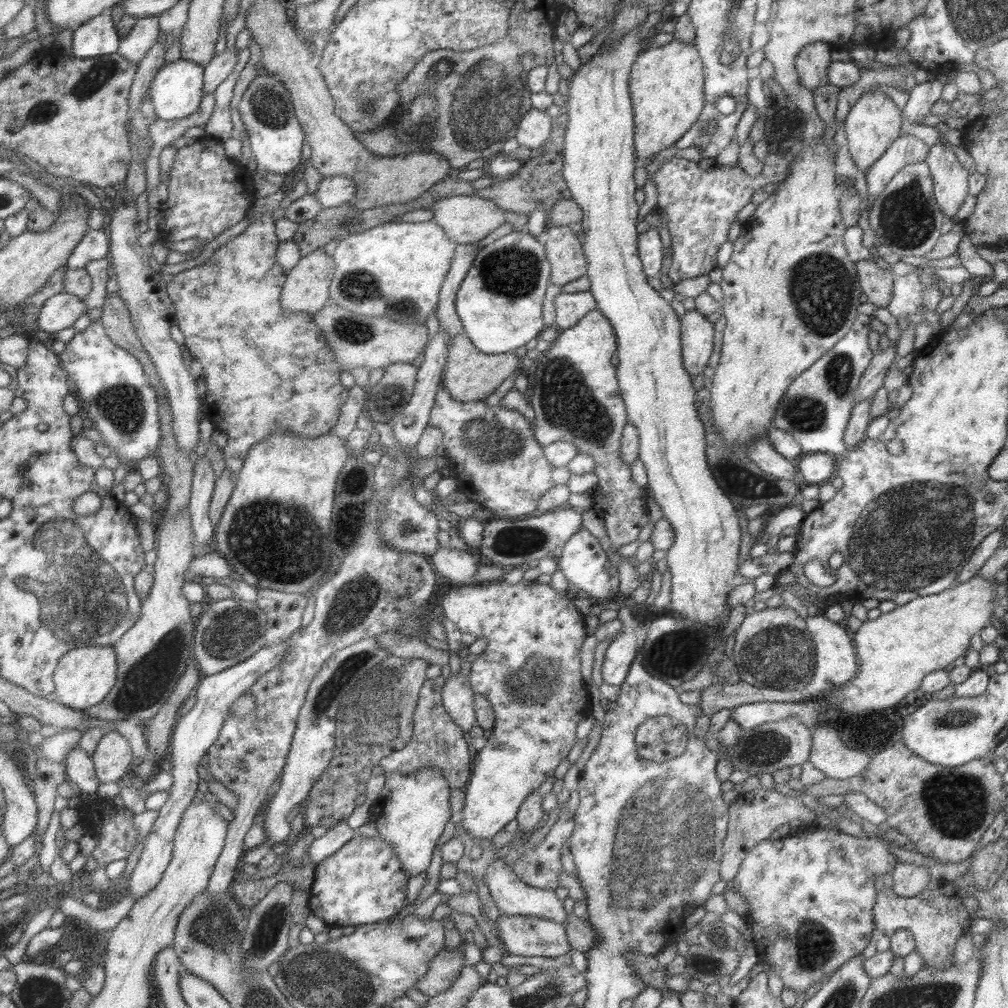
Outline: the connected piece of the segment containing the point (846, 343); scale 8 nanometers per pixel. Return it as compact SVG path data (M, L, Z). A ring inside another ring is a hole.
M858 314L852 326L824 355L796 376L777 402L770 424L788 432L806 453L827 453L841 457L847 446L842 441L845 425L854 402L852 392L857 388L864 368L871 360L867 347L868 324L872 316Z

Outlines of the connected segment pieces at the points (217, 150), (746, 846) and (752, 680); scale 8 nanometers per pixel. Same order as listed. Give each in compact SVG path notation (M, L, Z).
M205 135L193 142L191 146L178 149L169 171L168 195L161 204L161 212L165 216L163 226L161 226L161 230L163 230L161 240L170 243L187 240L187 238L199 238L207 244L225 228L237 224L251 212L253 207L252 186L250 171L232 158L225 156L221 141L217 138Z
M758 787L752 791L739 793L728 805L728 825L722 842L722 857L719 863L720 880L729 883L735 878L744 856L760 842L767 840L769 834L781 824L798 819L806 821L813 819L811 811L801 803L796 796L783 795L773 789Z
M787 605L768 608L746 614L735 631L733 664L739 680L755 688L801 690L813 676L816 658L815 647L804 620Z

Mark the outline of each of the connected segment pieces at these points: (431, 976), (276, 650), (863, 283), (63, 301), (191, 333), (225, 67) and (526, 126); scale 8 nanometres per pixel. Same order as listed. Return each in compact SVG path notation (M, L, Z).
M463 941L458 948L437 952L437 955L429 962L429 970L419 978L415 990L421 994L433 997L439 994L457 979L463 967Z
M289 638L279 641L275 645L263 645L257 652L254 652L249 658L237 662L221 672L204 676L198 682L195 690L195 703L193 707L184 715L177 718L168 753L166 755L173 768L169 774L173 777L172 785L168 790L168 799L165 804L159 808L157 818L152 824L151 830L146 834L145 844L140 857L135 864L132 872L129 874L127 894L137 900L145 896L147 892L153 890L155 885L161 880L163 871L167 868L172 857L172 840L175 829L180 821L180 816L184 814L185 809L190 806L191 799L197 788L198 772L197 768L205 757L205 752L215 742L218 737L223 721L228 716L229 707L255 682L260 675L273 668L283 658L286 651L286 644Z
M871 259L855 261L857 281L866 300L876 307L886 307L893 292L894 276Z
M65 292L55 295L43 305L38 329L47 333L61 332L69 326L73 327L75 319L86 310L85 303L74 294Z
M271 212L257 213L242 233L213 251L206 262L192 267L190 270L185 269L174 274L172 280L166 284L166 292L174 306L173 322L176 323L182 332L184 345L188 348L192 358L203 366L203 376L201 378L206 382L205 396L201 399L203 413L215 429L226 434L227 441L221 450L225 469L231 472L237 472L242 467L248 448L251 448L266 436L274 435L275 433L295 433L304 437L316 437L325 434L337 422L340 408L343 406L344 400L348 395L348 389L340 383L340 375L343 373L343 370L336 363L332 352L327 346L327 341L323 338L319 328L316 327L312 317L304 312L291 312L291 314L287 314L280 307L279 297L286 278L286 272L276 263L275 253L278 243Z
M234 46L231 49L225 48L203 67L203 96L208 92L214 92L216 87L233 72L235 64L242 62L244 57L237 55L237 51Z
M531 108L519 120L513 138L529 150L540 148L549 138L551 119L545 111Z

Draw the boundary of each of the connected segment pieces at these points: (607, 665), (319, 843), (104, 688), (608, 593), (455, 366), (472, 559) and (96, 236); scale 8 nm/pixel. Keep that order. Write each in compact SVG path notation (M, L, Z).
M625 606L618 609L616 618L621 622L623 630L606 648L600 674L603 682L620 687L638 651L634 632L640 624Z
M346 821L338 822L327 828L327 832L314 838L308 847L308 859L312 864L319 864L324 858L337 852L348 840L357 834L356 830L347 827Z
M83 645L63 654L55 671L57 700L65 706L84 711L101 703L117 678L117 657L111 645Z
M585 528L575 532L562 546L559 558L555 559L559 570L568 582L579 588L581 595L594 603L611 601L618 590L618 572L616 566L609 562L607 554L601 549L597 538Z
M465 332L455 335L449 345L446 366L442 374L441 383L448 390L450 397L459 402L469 402L486 398L493 390L511 374L520 370L520 357L512 351L499 355L486 355L479 352L469 340Z
M441 548L429 556L434 571L444 577L451 585L476 584L470 578L477 572L477 557L455 548Z
M106 228L89 229L79 240L74 252L68 260L67 267L81 268L90 260L108 258L110 240Z

